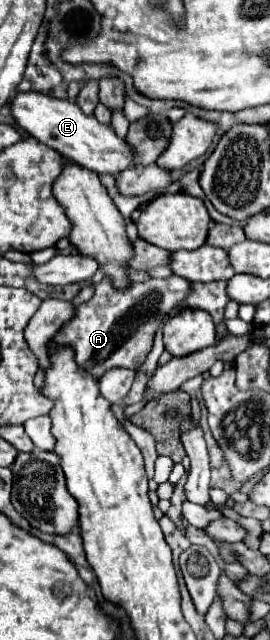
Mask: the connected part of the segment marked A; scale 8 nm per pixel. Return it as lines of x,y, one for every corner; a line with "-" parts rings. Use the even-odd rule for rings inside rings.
176,274
168,278
148,278
146,282
130,282
124,290
114,288
110,278
94,284
94,296
76,306
74,320
66,322
56,334
54,342
60,346
70,346
74,350
78,366
82,366
94,380
100,380
106,370
142,366
152,350
154,334
164,318
190,296
192,282
178,278

